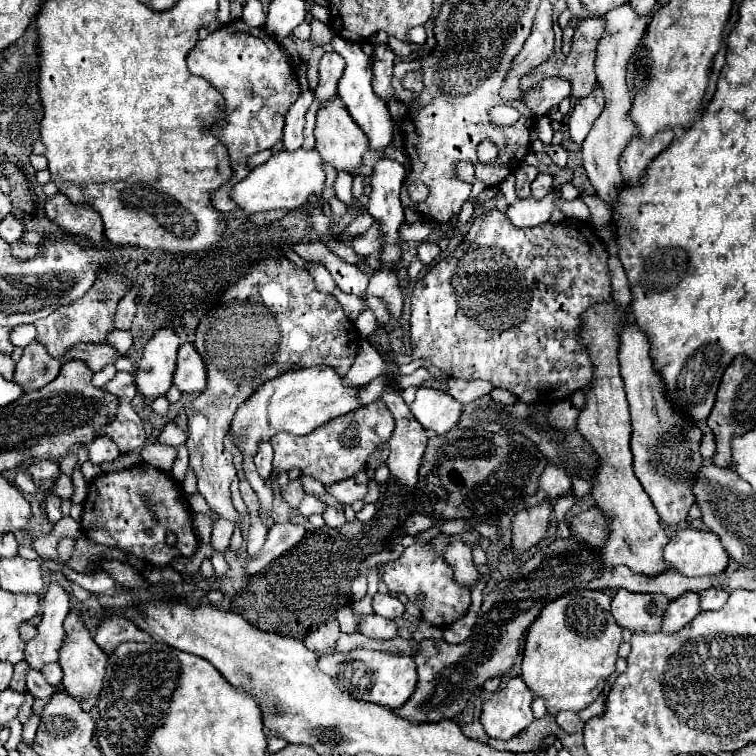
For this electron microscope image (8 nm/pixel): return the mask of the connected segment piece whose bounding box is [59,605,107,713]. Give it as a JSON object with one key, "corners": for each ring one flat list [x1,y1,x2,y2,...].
{"corners":[[79,605,73,607,73,613,67,615,63,627,65,627,65,635,67,635,67,641,63,643,61,647,61,655,67,655,69,653,69,659,59,659,59,665,63,669,63,691,65,693,71,693,71,697,77,697,83,705,83,709,87,713,91,713,91,709,95,707,97,703,97,697,99,697,99,691,101,691,101,685,103,685,103,677,105,677,105,665,107,665,107,655,97,647,97,643,91,639,89,631,85,629,83,621,81,621,81,615,77,613]]}

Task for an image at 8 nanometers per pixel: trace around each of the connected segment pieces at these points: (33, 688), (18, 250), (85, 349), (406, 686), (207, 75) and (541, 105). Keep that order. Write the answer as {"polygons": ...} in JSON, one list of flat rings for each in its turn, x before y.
{"polygons":[[[29,669,29,673,27,673,27,691,29,691,35,699,49,701,49,699,53,697,53,693,57,693,57,687,49,685,39,671]],[[13,243,13,257,17,259,31,259,39,253,39,245,25,245,25,243]],[[81,343,81,345,75,345,73,349,69,349,69,353,63,357,65,361,67,359,81,359,85,361,95,373,101,371,105,365,109,363,115,363,117,357,121,353,111,347,109,343,101,343,101,345,93,345,93,343]],[[355,649,347,653,329,653,319,657,319,669,325,669,327,675,333,675,337,685,347,693,351,693,353,697,363,701,373,701,389,709,399,709,413,695,417,683,413,657,387,653,387,651]],[[241,19,231,21,209,33,207,39,197,41,187,55,187,65,193,75,207,79,225,99,227,119,213,127,213,135,219,137,229,151,233,177,213,193,213,205,219,211,237,211,241,207,231,199,231,189,237,181,243,181,249,175,251,155,271,149,281,141,283,117,299,97,299,81,293,73,289,55,277,41,273,41,273,37,269,37,267,29,249,27]],[[551,77,535,85,523,95,523,103,535,113,545,115,551,107,557,107,565,97,571,97,571,85,567,79]]]}

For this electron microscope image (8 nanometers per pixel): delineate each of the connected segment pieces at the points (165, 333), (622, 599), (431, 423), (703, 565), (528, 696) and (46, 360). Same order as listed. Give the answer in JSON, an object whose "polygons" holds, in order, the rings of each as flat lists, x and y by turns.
{"polygons":[[[159,329,145,345,139,361,135,383,139,391,151,401,165,395,173,385,173,369,177,367,179,337,173,329]],[[619,589,613,597,611,613,615,621,625,629,655,633,661,629,667,605,669,599,661,593,631,593]],[[419,387,417,397,409,409,413,417,423,425,423,429,431,429,441,435,457,425,463,405,457,403,449,393]],[[679,529,665,545,663,559,669,567,687,577,719,573,727,567,727,551,719,537,701,529]],[[509,677,499,691,483,703,481,723,489,737,509,739,523,731,535,717,531,711,533,693,521,677]],[[33,341,31,345,25,347,25,353,15,367,13,379,17,381,17,385,21,385,21,389,33,391,51,383,59,375,59,369,61,363,51,355,47,355,41,343]]]}

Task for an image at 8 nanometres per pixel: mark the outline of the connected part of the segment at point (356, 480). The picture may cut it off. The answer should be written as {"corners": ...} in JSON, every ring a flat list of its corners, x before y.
{"corners":[[357,473,355,477,351,479,345,479,345,481,337,481,329,487,325,487,337,501,341,501,343,505,353,505,355,501,363,499,367,495,367,483,369,483,369,477,365,473]]}

